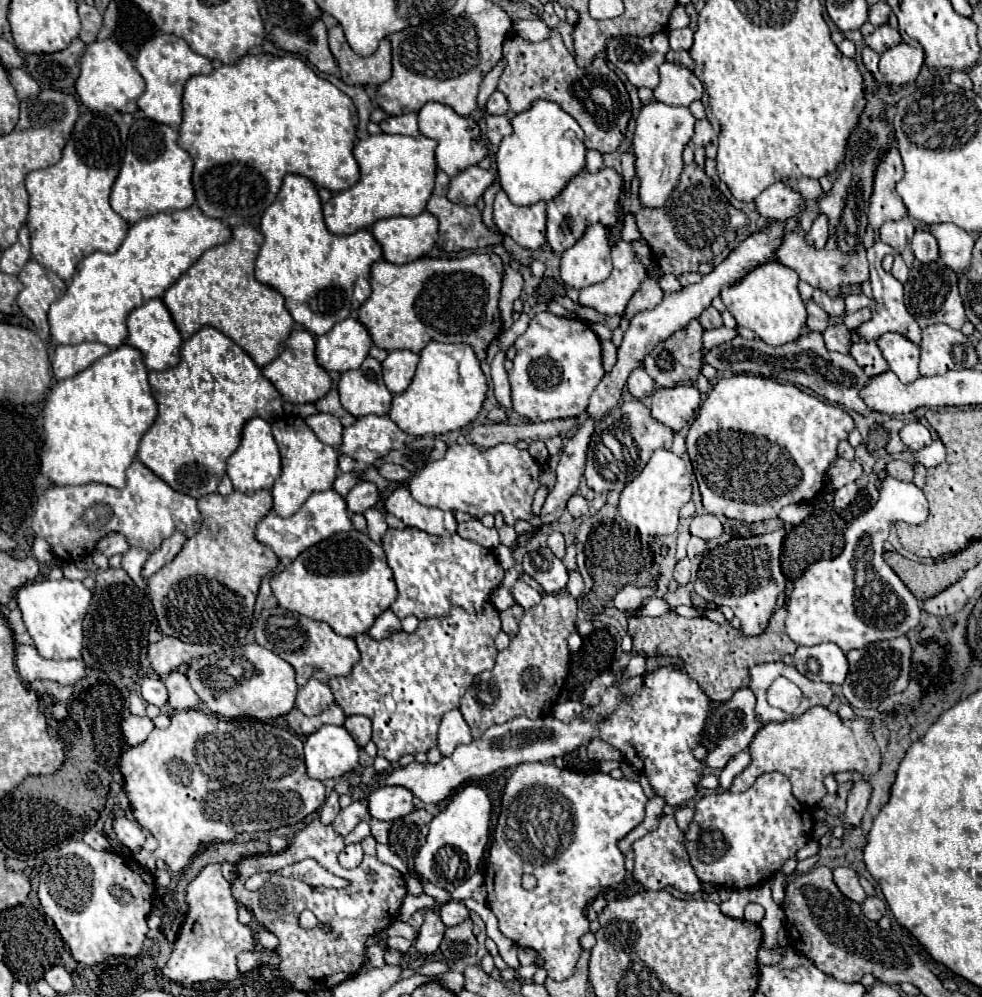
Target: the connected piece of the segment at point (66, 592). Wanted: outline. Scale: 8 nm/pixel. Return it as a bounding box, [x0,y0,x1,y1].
[17,579,91,659]

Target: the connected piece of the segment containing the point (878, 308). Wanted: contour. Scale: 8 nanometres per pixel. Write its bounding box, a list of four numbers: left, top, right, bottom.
[855,241,921,345]

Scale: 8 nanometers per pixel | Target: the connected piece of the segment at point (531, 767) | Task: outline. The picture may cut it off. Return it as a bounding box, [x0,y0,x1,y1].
[485,763,647,981]

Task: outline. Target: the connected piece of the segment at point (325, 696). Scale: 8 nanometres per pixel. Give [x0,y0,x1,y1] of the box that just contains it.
[297,679,335,717]

